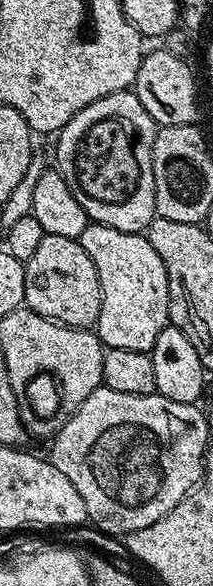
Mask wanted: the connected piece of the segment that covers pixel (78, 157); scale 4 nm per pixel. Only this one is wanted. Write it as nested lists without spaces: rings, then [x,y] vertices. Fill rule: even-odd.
[[[134,91],[105,95],[97,103],[89,103],[64,129],[59,130],[55,145],[57,172],[69,183],[73,199],[81,203],[88,222],[113,227],[126,233],[143,233],[151,226],[155,217],[155,184],[153,183],[153,139],[157,126],[155,121],[141,107]]]

